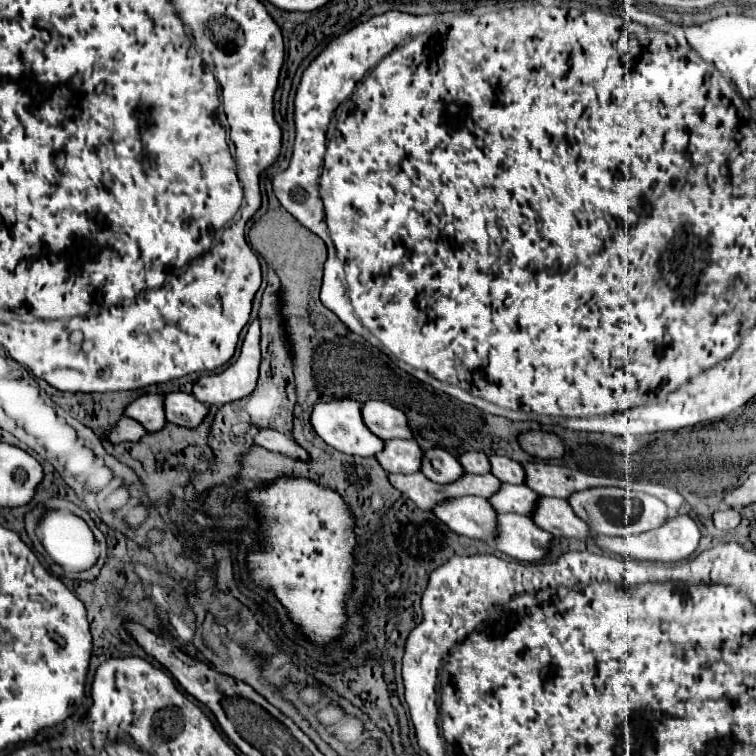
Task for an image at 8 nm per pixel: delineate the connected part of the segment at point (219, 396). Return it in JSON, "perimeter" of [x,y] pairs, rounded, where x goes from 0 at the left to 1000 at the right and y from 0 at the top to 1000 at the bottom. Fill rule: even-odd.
{"perimeter":[[[335,423],[329,429],[329,437],[324,442],[324,450],[321,450],[321,458],[319,458],[319,471],[306,481],[300,484],[298,489],[287,492],[287,495],[269,495],[258,508],[255,508],[255,521],[261,524],[263,532],[269,534],[300,534],[300,532],[308,532],[308,529],[316,529],[321,524],[329,524],[335,516],[337,516],[337,508],[340,508],[340,497],[343,497],[343,476],[345,476],[345,466],[343,466],[343,423]]]}

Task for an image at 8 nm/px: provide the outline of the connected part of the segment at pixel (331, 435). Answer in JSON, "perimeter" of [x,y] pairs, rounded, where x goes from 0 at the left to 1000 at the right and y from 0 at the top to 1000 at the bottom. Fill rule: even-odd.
{"perimeter":[[[454,526],[454,529],[438,529],[427,534],[417,534],[411,545],[411,563],[414,569],[443,595],[454,601],[467,601],[467,603],[496,603],[499,598],[507,595],[507,582],[499,579],[485,569],[478,553],[478,532]]]}

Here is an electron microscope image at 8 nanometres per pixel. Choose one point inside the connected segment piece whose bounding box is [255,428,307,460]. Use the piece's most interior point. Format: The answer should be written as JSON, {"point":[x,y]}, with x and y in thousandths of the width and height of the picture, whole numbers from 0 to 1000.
{"point":[358,581]}

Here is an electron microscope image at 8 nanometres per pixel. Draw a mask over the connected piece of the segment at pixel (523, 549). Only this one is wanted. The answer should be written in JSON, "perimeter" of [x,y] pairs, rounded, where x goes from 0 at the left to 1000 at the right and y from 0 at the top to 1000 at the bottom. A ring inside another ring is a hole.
{"perimeter":[[[657,677],[655,709],[649,712],[649,720],[665,733],[689,743],[713,743],[724,733],[729,714],[731,709],[710,698],[702,685]]]}

